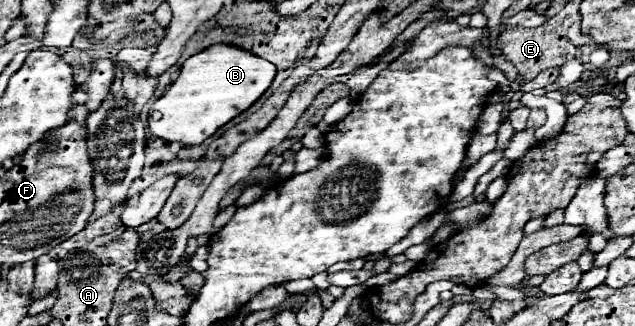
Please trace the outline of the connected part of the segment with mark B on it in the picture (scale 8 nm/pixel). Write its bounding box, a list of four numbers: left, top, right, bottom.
[148,43,276,145]

